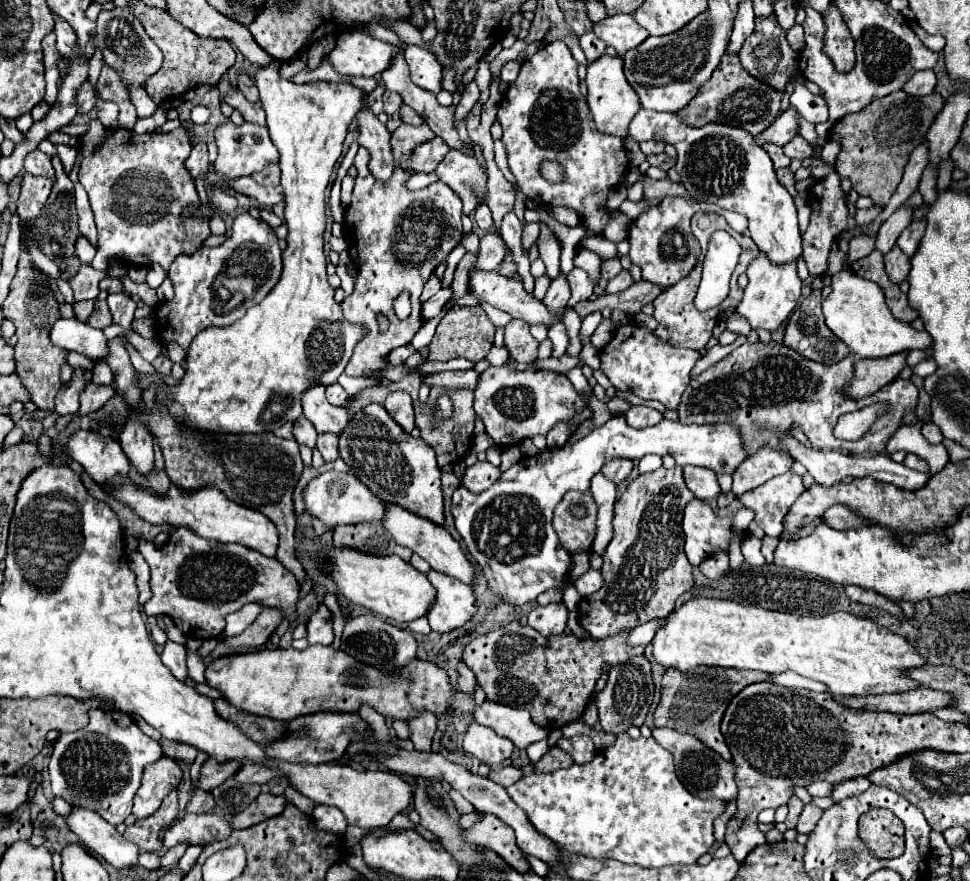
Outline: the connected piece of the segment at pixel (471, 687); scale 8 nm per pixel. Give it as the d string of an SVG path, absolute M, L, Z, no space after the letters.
M461 661L461 665L459 665L459 673L461 673L461 679L459 679L461 683L459 683L459 685L461 685L467 693L469 693L469 691L473 693L473 691L475 691L475 683L477 683L477 679L475 679L475 675L471 673L471 669L465 667L463 661Z

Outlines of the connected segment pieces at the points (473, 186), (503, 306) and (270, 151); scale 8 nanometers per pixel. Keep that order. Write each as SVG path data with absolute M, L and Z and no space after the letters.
M449 149L449 155L437 165L439 181L447 183L463 201L463 213L471 215L487 195L487 175L473 155Z
M475 267L469 271L469 287L471 287L471 295L479 299L479 303L489 303L505 313L509 313L515 319L523 319L529 325L545 325L545 327L553 327L555 323L561 323L563 317L561 315L551 315L551 311L547 311L545 303L537 297L533 297L533 293L525 291L523 281L513 277L507 279L505 275L499 275L497 271L475 271Z
M229 121L217 127L215 139L217 139L219 155L213 163L213 171L221 181L231 179L231 177L251 175L253 171L263 171L267 165L273 165L279 161L279 151L275 151L275 145L271 143L267 135L267 127L261 127L255 123L243 123L241 127L237 127Z

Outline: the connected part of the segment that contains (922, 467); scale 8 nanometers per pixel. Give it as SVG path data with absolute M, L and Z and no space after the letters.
M909 453L909 455L907 455L907 459L905 459L905 463L903 463L903 465L907 465L909 469L915 469L915 471L929 473L929 465L927 465L927 461L923 461L919 455L913 455L913 453Z

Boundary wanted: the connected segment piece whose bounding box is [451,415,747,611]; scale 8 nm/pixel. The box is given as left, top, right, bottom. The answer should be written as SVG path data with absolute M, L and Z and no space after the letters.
M613 415L605 425L593 429L587 437L579 439L573 445L565 445L559 449L545 449L537 457L523 457L519 463L515 463L511 469L507 469L491 489L487 489L483 493L471 493L471 491L467 491L467 487L459 485L451 499L451 513L455 517L455 527L461 535L461 539L465 541L469 553L479 563L479 569L485 575L487 587L491 587L491 591L495 591L495 595L499 595L499 599L503 599L505 603L511 603L515 607L531 603L537 599L537 595L559 587L567 609L575 611L581 595L577 593L577 589L573 585L567 583L567 571L571 567L571 553L563 551L563 547L559 547L559 537L555 535L555 529L551 523L553 511L567 491L571 491L571 489L579 489L583 493L589 491L591 477L597 475L607 461L611 461L611 459L631 459L633 461L633 459L641 459L649 453L655 453L661 457L671 455L677 461L677 465L707 467L707 469L713 469L715 473L733 473L735 467L747 457L741 447L741 437L739 437L737 429L731 427L729 423L683 425L679 421L663 419L659 425L653 425L647 429L635 429L635 427L627 425L623 415Z

